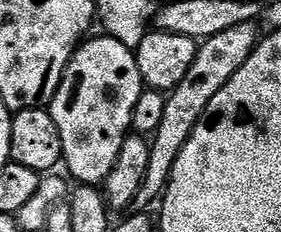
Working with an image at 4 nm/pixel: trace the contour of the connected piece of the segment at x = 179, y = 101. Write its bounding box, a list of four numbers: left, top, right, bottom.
[131,22,262,213]

